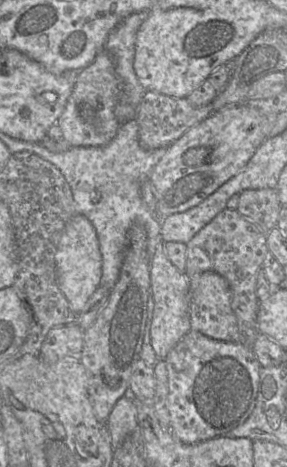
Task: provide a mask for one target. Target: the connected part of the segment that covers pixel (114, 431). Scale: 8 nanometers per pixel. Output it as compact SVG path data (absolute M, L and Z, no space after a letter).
M131 396L120 398L114 405L105 424L115 449L138 427L137 406L134 398Z

